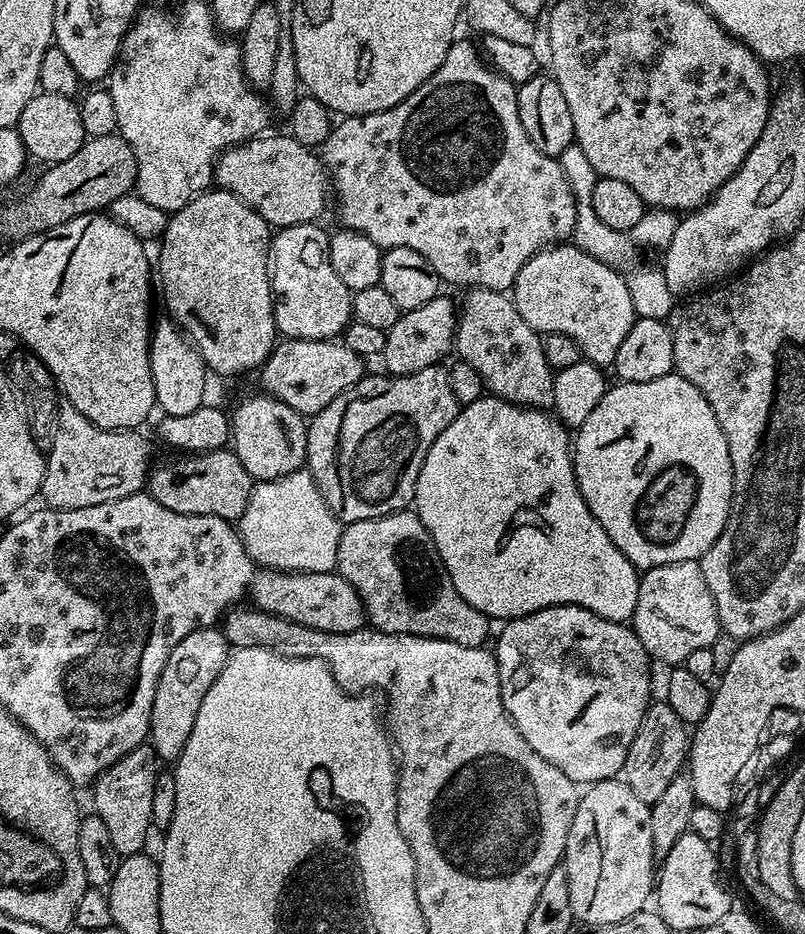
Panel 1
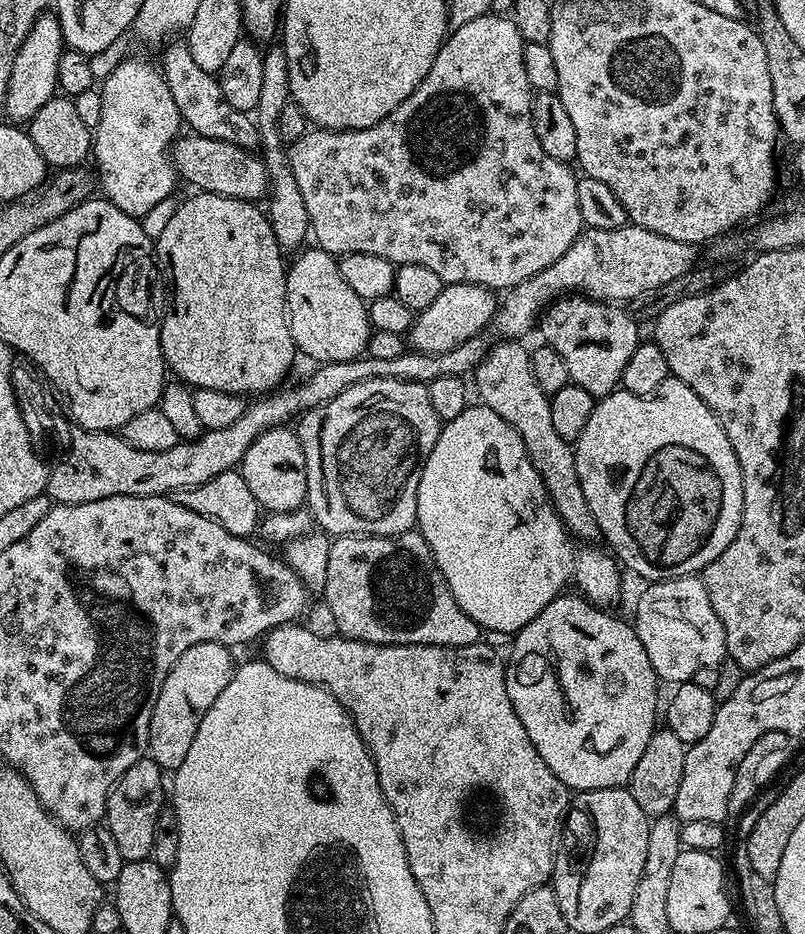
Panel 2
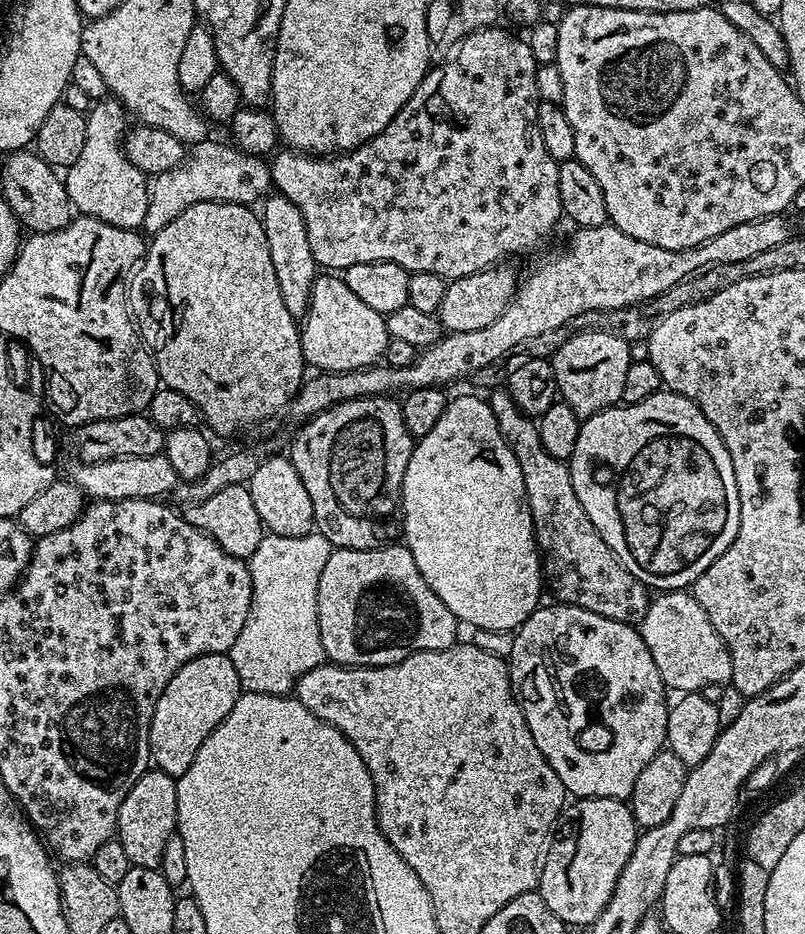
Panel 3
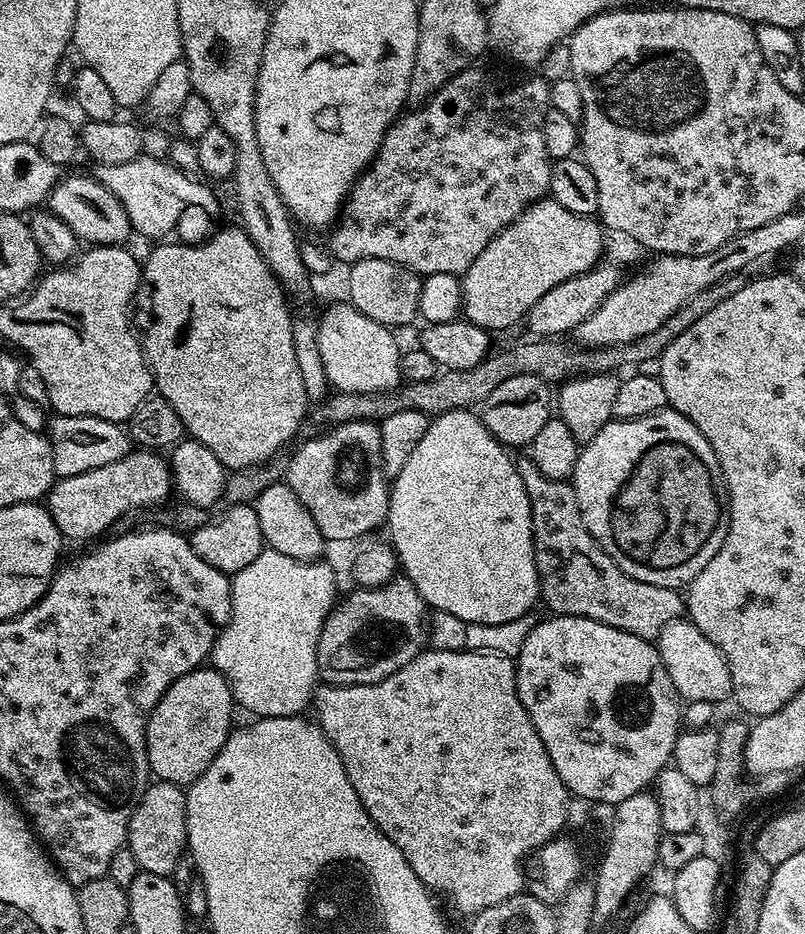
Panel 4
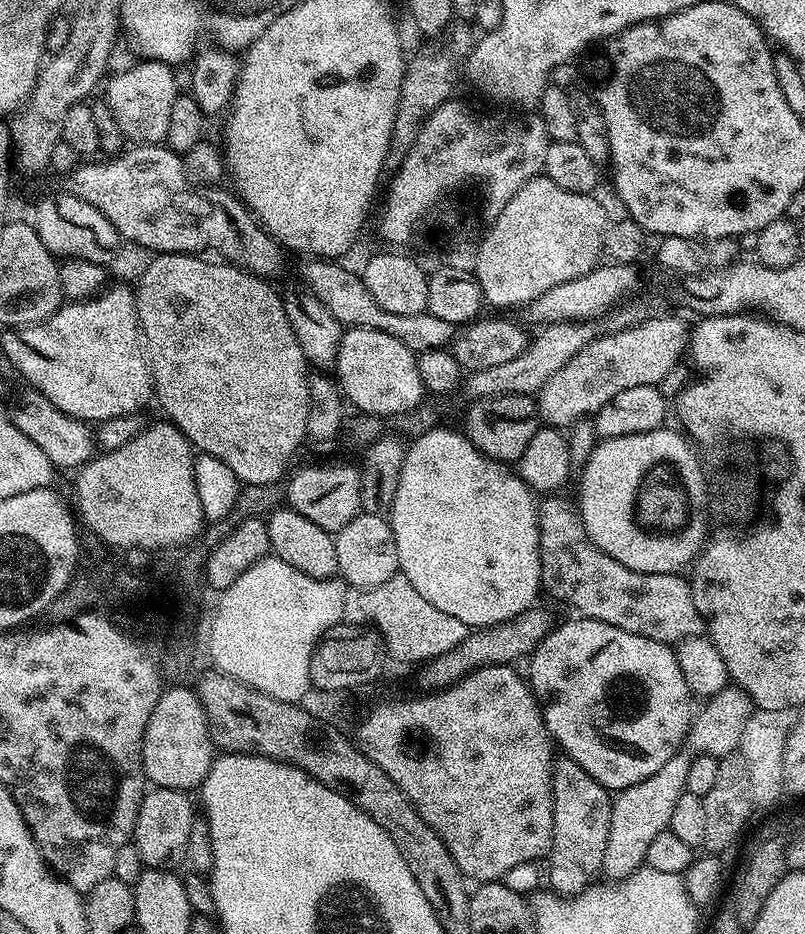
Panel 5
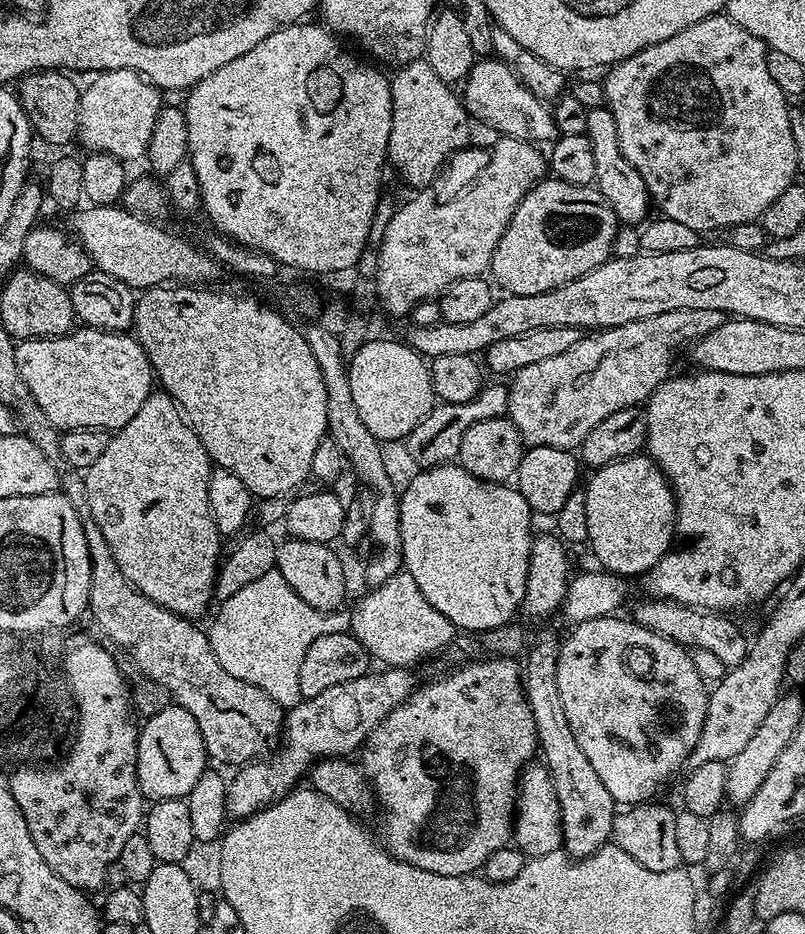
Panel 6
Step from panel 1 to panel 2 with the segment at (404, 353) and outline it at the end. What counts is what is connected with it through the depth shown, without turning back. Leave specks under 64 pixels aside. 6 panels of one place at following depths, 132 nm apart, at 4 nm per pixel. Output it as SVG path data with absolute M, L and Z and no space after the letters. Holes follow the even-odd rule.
M445 284L442 294L426 310L415 313L410 329L410 344L417 352L446 354L470 338L481 335L496 315L498 296L493 289L477 284Z

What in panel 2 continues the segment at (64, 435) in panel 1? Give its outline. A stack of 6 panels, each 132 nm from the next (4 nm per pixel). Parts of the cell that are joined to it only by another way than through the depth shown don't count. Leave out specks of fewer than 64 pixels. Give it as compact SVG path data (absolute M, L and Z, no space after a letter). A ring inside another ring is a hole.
M483 335L475 336L462 342L462 346L454 346L454 350L446 354L406 350L393 360L370 358L365 354L357 360L320 364L313 367L316 369L309 374L305 384L296 384L293 388L285 387L273 394L253 399L245 407L242 418L238 418L230 426L225 426L222 430L205 430L196 440L175 444L170 446L170 450L138 450L130 446L130 442L126 442L123 435L116 432L73 431L72 445L69 446L64 460L51 465L47 495L56 504L81 504L98 502L98 498L111 496L168 496L180 492L183 488L202 486L202 482L210 482L210 478L218 478L218 474L239 469L246 450L254 446L254 438L266 434L266 430L271 428L285 427L311 408L338 398L342 390L350 390L350 386L358 382L370 378L394 378L402 382L428 385L439 376L467 377L475 373L490 347L489 341L484 339Z

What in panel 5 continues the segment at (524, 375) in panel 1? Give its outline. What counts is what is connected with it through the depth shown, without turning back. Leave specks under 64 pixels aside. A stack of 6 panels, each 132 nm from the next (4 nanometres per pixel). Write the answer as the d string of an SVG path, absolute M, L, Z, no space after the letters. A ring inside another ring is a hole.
M552 494L538 504L536 521L540 527L540 587L556 600L569 604L573 613L610 626L662 642L679 645L681 640L701 635L704 620L694 606L692 585L675 572L646 574L635 572L610 558L586 534L577 505Z

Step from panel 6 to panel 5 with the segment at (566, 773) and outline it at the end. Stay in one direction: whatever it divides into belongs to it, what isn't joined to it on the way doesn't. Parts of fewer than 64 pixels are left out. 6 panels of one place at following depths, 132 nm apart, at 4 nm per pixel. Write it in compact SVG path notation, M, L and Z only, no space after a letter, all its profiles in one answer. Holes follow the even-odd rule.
M561 755L552 765L552 809L554 830L552 846L546 857L546 880L551 891L569 898L585 892L588 885L601 875L606 846L610 838L610 814L613 797L609 789L590 778L578 762Z

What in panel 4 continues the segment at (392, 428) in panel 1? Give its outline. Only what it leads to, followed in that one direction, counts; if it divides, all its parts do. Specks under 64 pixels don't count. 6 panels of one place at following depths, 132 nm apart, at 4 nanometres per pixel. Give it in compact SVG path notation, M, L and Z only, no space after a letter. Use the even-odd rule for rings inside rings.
M346 422L337 428L329 428L323 434L305 439L300 449L295 449L290 458L286 482L298 494L302 506L310 510L310 518L318 522L318 530L322 530L325 541L356 540L376 527L383 525L388 519L389 481L384 474L382 462L382 434L379 423Z

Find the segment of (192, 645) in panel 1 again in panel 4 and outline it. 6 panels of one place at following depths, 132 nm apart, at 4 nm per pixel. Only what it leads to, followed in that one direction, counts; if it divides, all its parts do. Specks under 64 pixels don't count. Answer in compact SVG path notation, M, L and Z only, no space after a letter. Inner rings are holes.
M201 666L182 674L168 687L154 706L146 726L146 754L156 780L187 786L194 784L210 762L218 759L222 746L233 731L232 691L217 668Z

